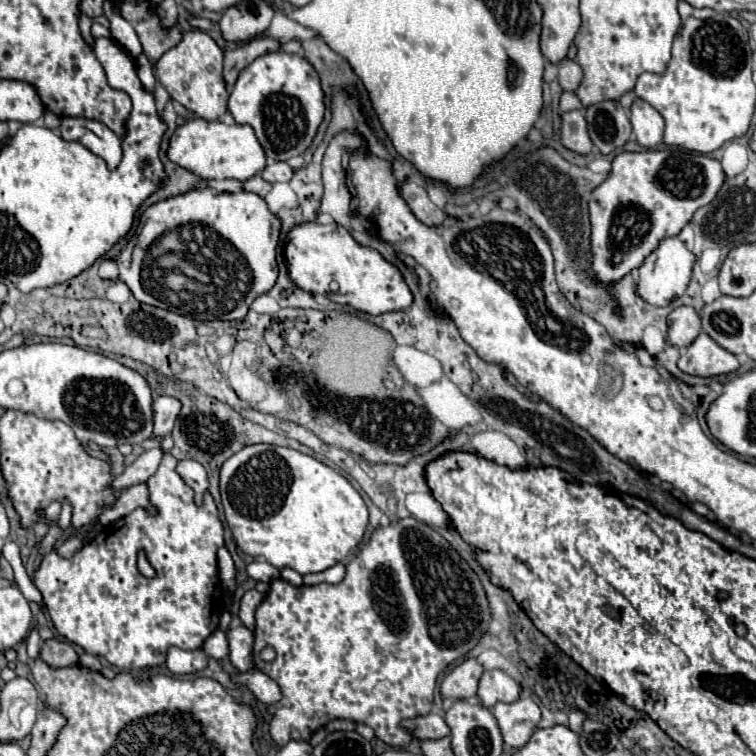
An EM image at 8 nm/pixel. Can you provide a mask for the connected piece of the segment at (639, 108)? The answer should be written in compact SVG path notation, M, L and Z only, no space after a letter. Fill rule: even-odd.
M641 98L633 100L631 124L633 124L633 134L635 134L639 146L655 148L657 144L661 144L665 120L651 104L647 104Z

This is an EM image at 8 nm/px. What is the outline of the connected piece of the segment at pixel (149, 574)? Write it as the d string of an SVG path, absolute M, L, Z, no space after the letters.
M140 550L138 552L137 565L139 571L141 572L141 574L143 574L143 576L147 578L153 578L155 576L156 572L148 562L146 554L143 550Z

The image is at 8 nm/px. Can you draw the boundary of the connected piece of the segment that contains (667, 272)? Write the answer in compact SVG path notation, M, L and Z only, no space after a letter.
M679 238L661 240L657 250L649 254L645 264L639 268L639 288L637 288L639 296L643 296L643 300L647 300L653 306L667 306L685 292L691 280L693 264L695 264L695 254L687 250L687 246Z

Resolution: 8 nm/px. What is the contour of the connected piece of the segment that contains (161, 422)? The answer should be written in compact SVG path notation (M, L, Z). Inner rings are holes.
M159 396L153 402L153 436L167 436L173 430L179 410L179 400L171 396Z

